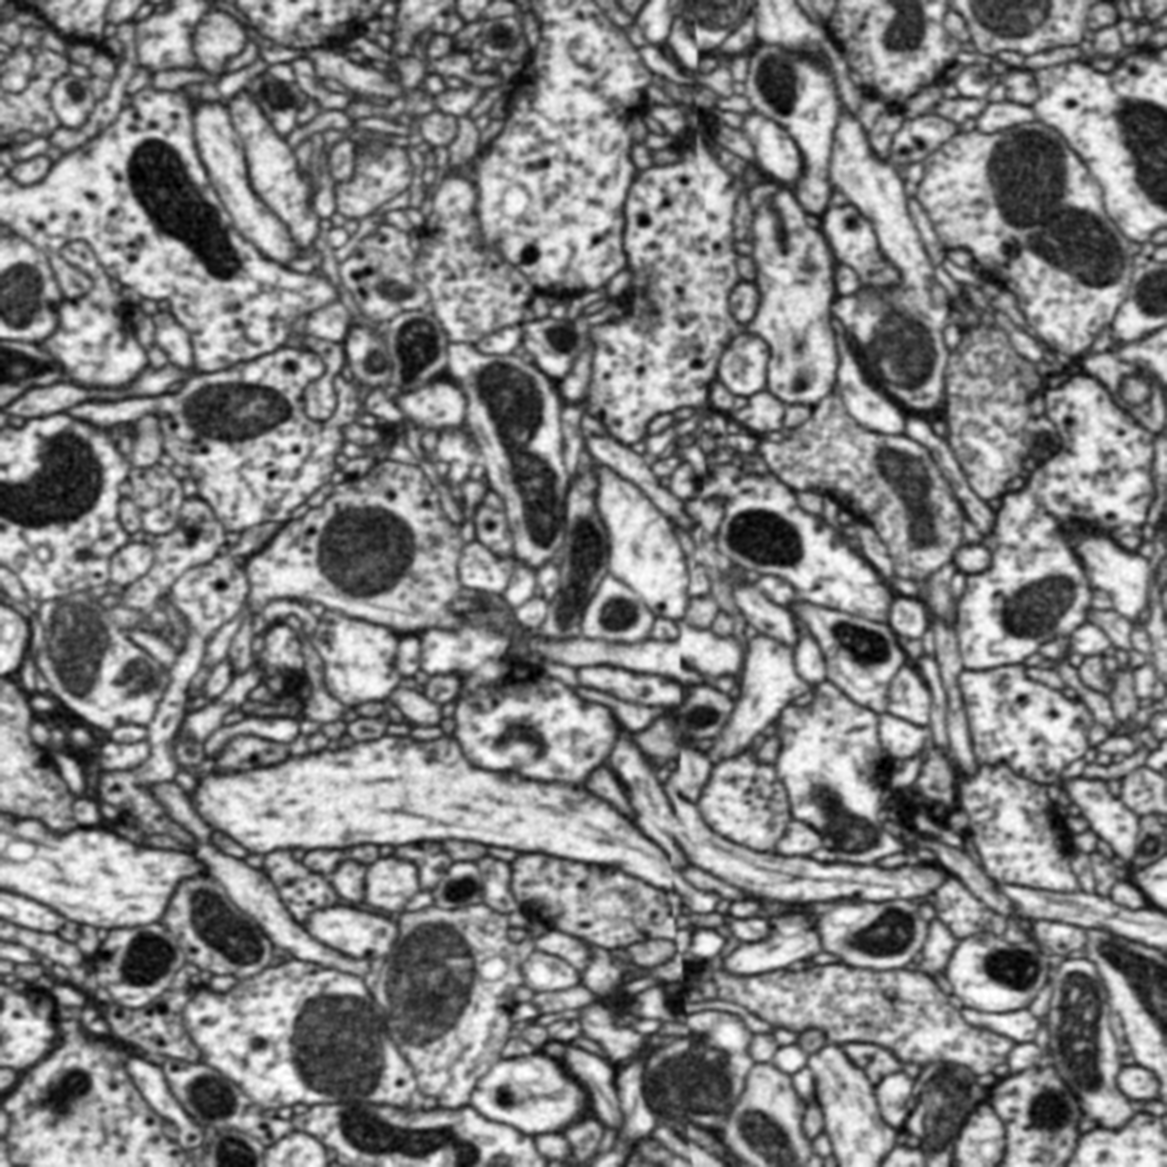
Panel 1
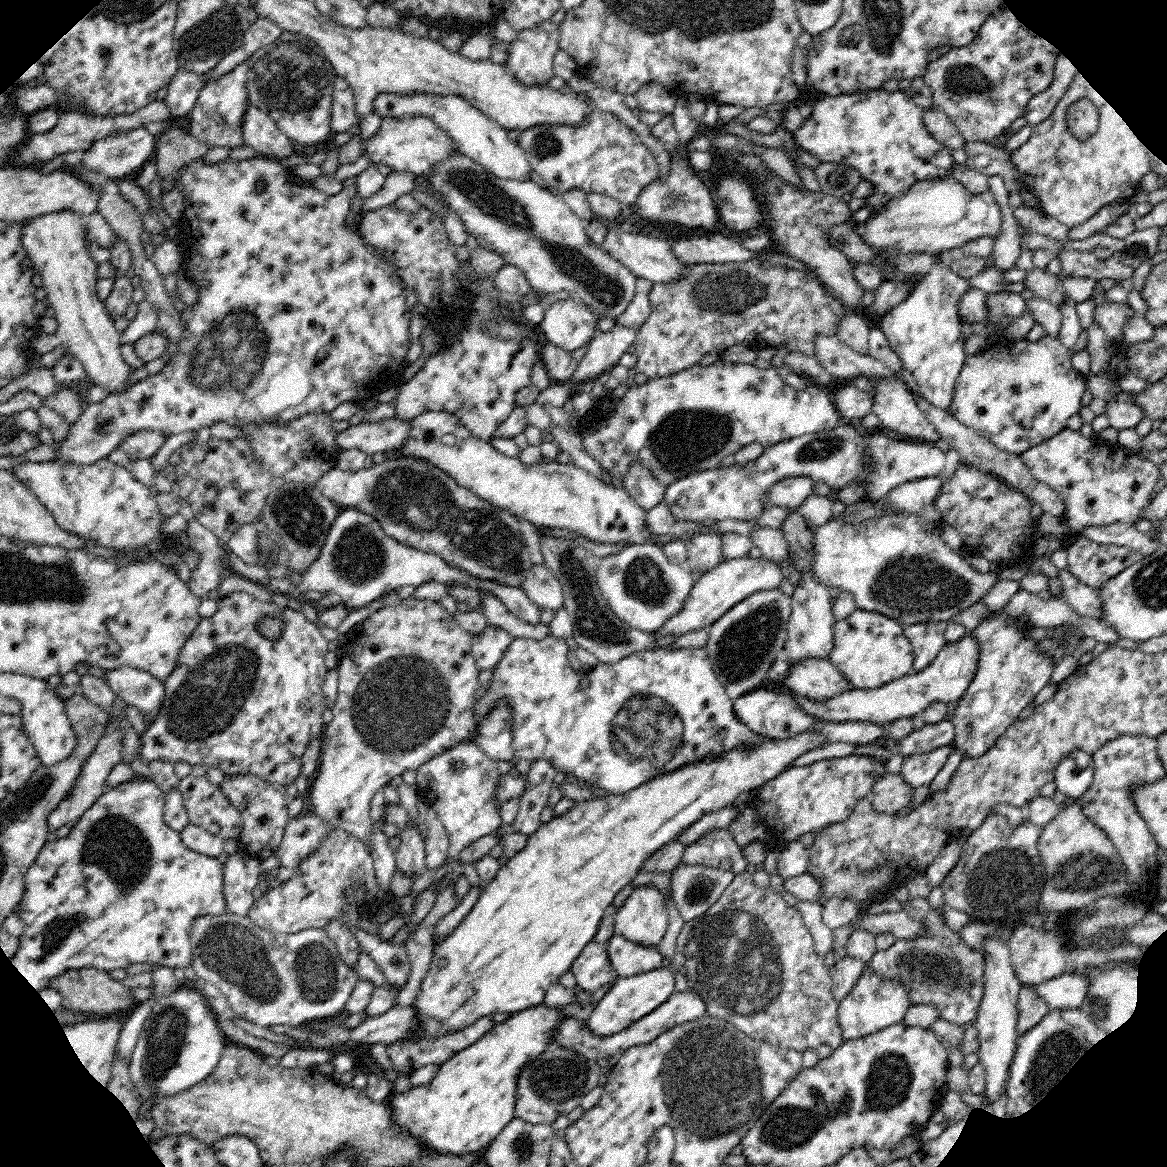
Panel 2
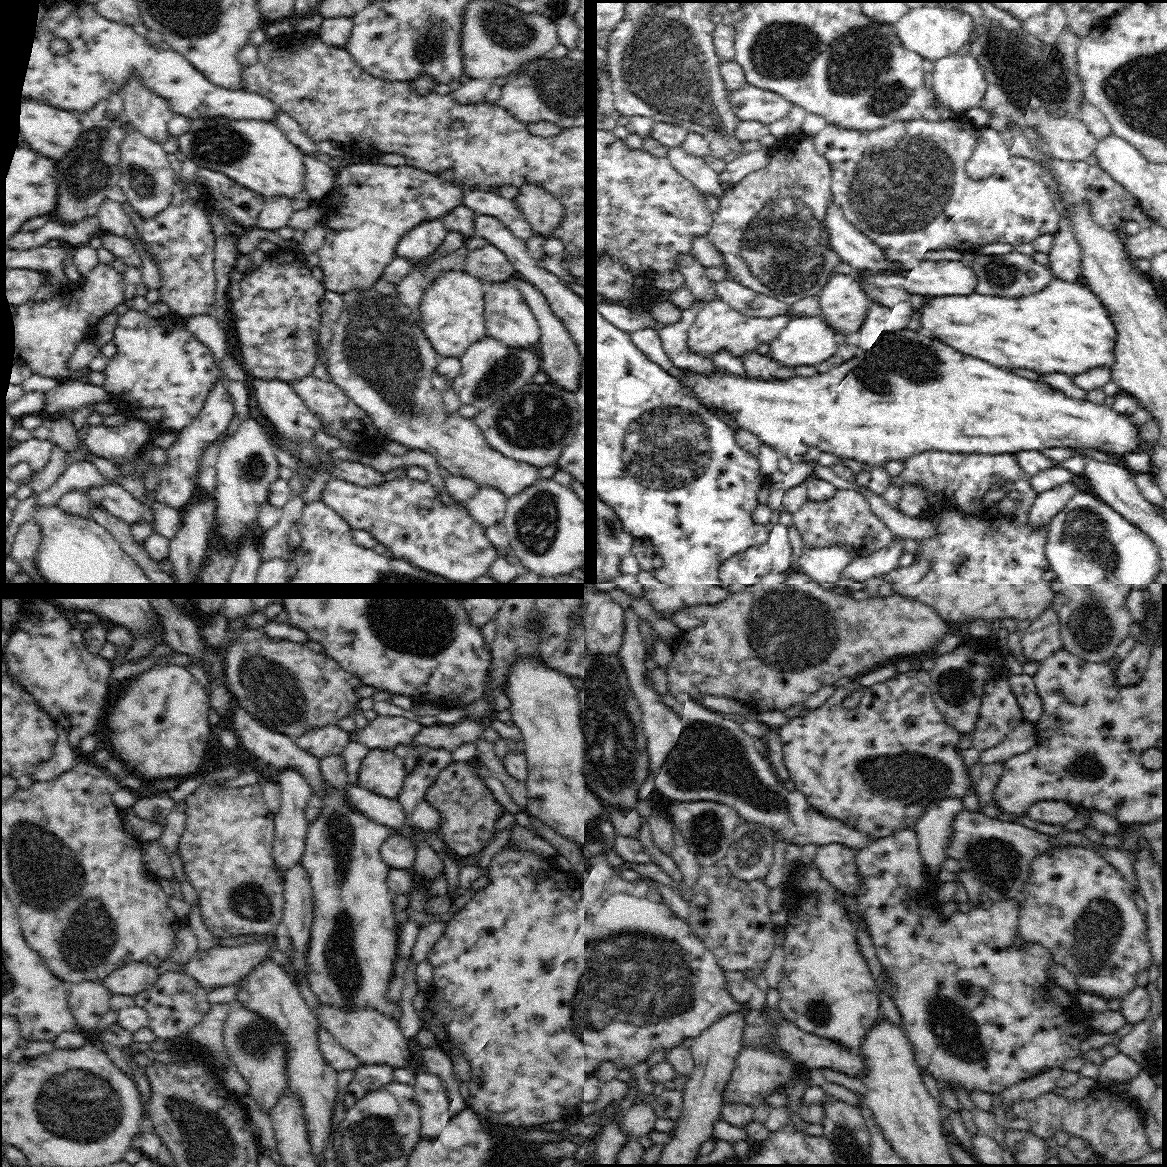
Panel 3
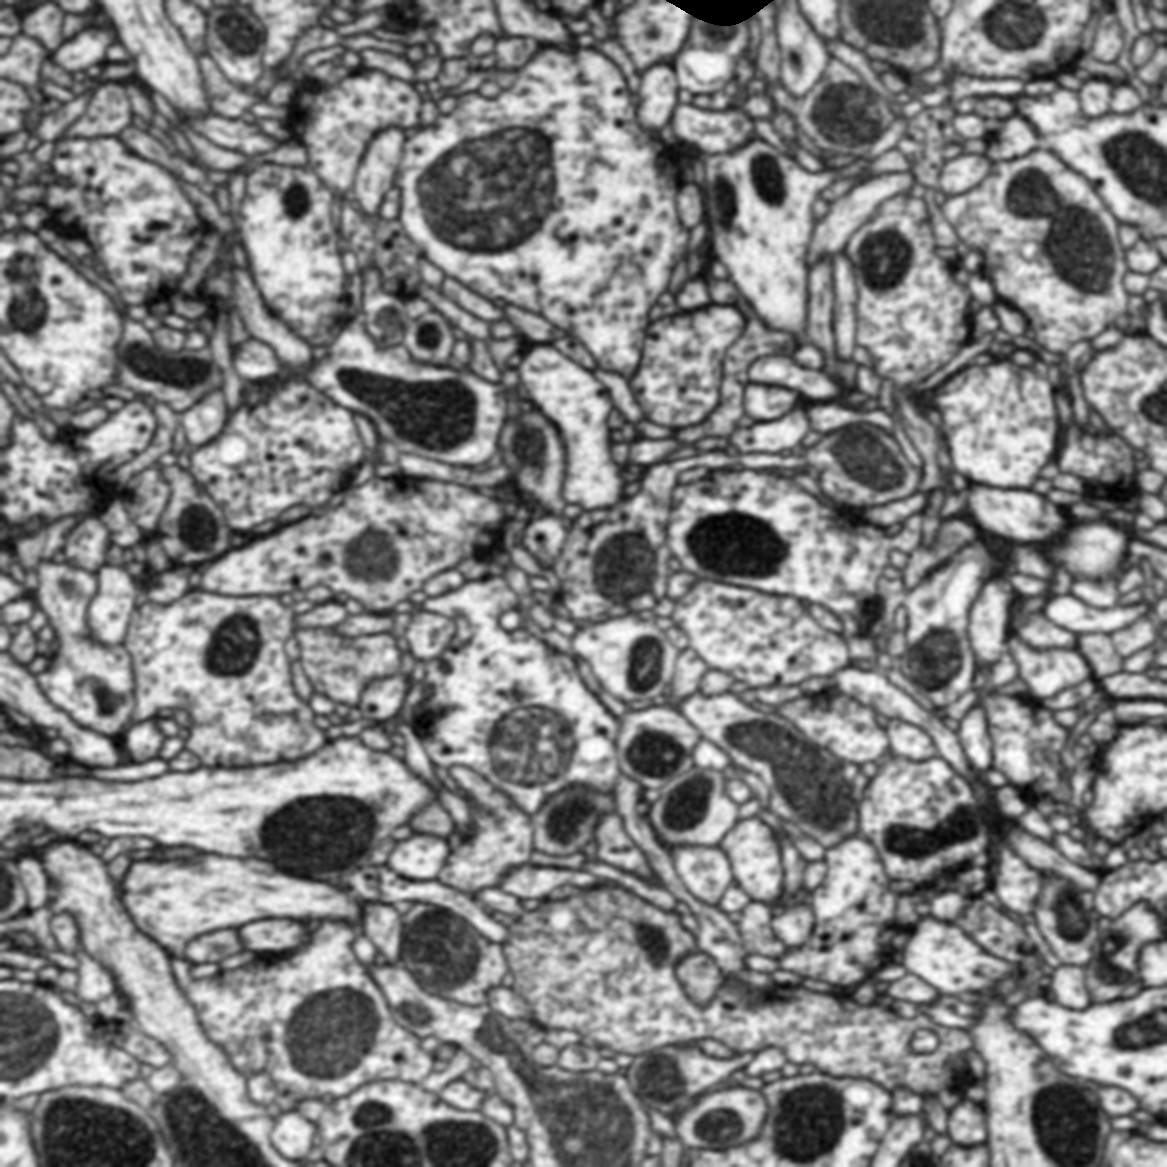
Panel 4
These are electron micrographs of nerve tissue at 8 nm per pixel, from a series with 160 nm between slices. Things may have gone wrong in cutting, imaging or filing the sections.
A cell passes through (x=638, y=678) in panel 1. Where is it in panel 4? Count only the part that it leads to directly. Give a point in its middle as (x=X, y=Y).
(x=808, y=785)

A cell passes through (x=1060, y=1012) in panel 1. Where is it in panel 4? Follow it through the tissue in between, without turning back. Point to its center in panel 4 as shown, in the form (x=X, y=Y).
(x=1068, y=988)

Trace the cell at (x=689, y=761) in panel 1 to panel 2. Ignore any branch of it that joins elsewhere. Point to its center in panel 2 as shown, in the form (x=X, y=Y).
(x=819, y=680)

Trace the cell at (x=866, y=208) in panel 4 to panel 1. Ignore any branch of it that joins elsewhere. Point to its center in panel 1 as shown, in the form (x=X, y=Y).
(x=917, y=138)

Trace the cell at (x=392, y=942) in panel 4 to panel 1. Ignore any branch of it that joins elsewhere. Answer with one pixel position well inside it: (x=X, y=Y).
(x=348, y=880)

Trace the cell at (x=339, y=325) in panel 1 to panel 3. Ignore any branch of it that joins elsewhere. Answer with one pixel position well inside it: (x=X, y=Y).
(x=835, y=862)

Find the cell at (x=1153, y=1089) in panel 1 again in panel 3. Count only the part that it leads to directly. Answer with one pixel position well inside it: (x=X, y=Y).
(x=117, y=6)

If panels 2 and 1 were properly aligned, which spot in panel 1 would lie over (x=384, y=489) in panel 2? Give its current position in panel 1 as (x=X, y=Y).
(x=502, y=389)

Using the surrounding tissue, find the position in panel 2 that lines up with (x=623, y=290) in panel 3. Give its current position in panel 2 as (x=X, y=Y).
(x=801, y=801)

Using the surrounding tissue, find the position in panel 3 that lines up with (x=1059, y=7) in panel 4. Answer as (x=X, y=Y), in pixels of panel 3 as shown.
(x=31, y=1114)

